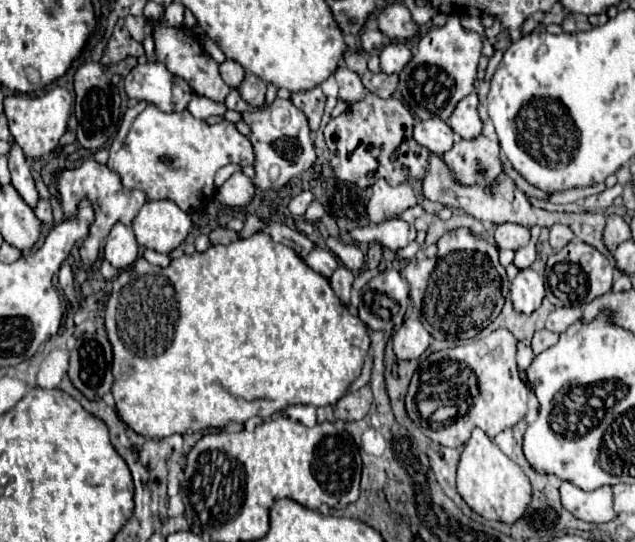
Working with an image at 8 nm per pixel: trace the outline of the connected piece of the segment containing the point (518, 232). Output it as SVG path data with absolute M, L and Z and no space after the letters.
M501 223L495 227L495 243L497 247L505 249L519 249L525 247L531 239L531 233L527 227L517 225L517 223Z

